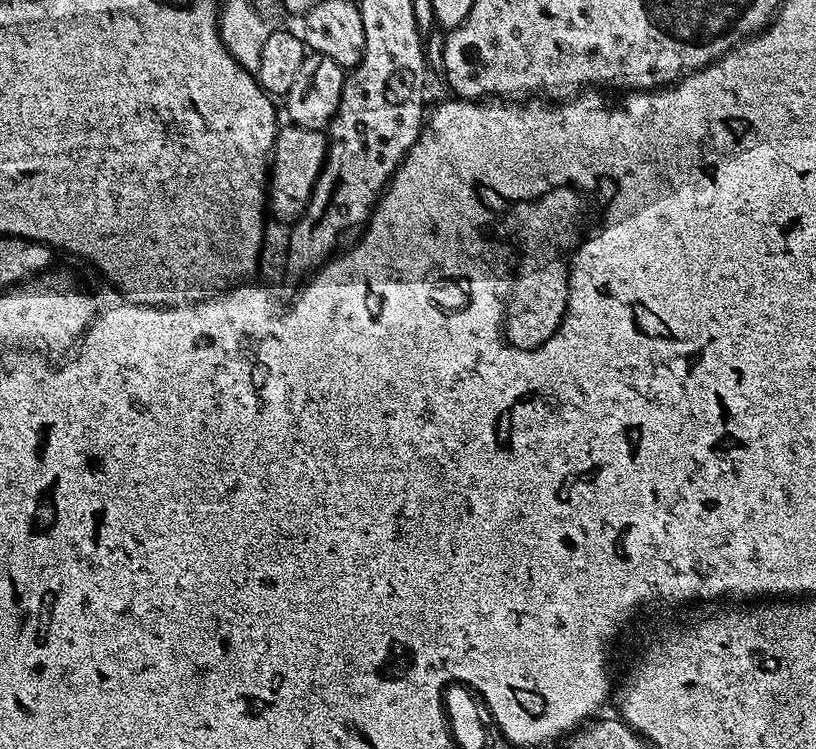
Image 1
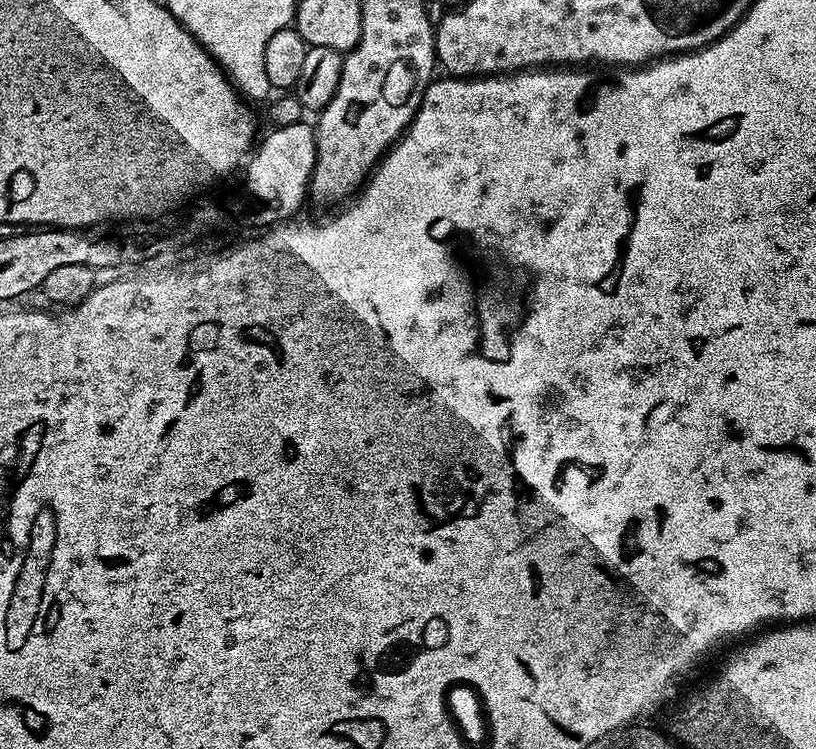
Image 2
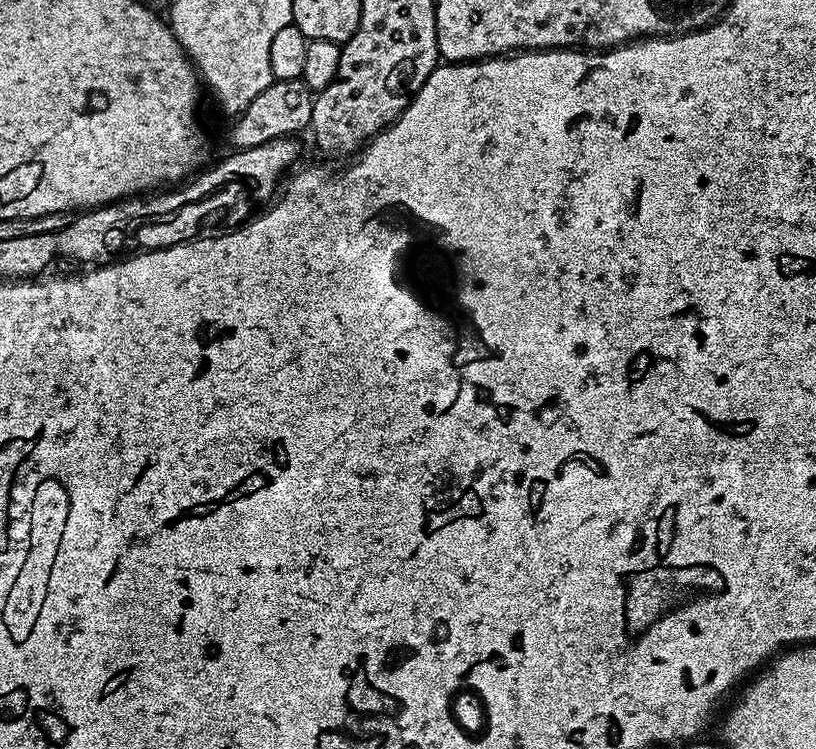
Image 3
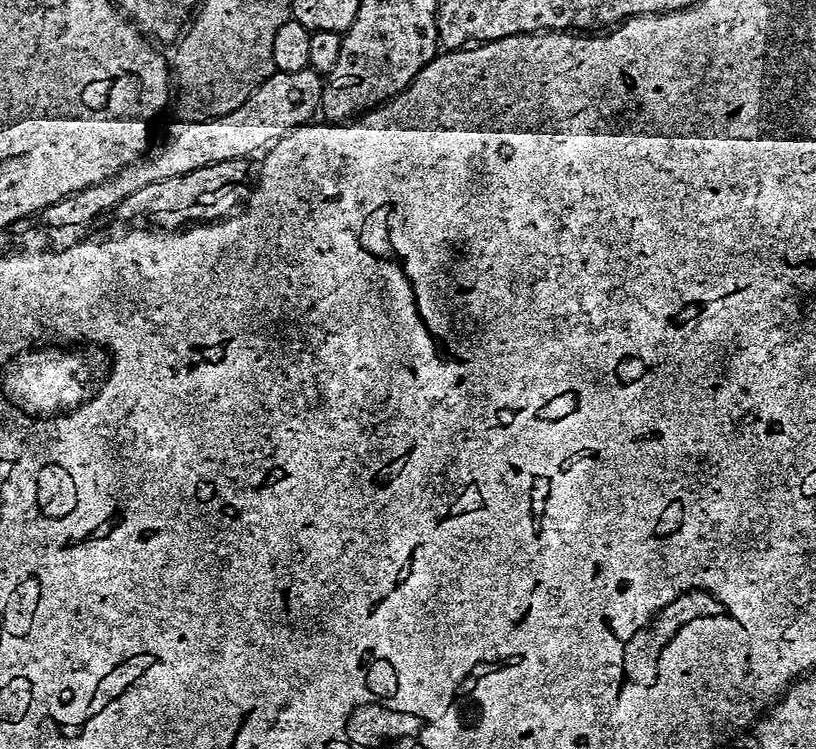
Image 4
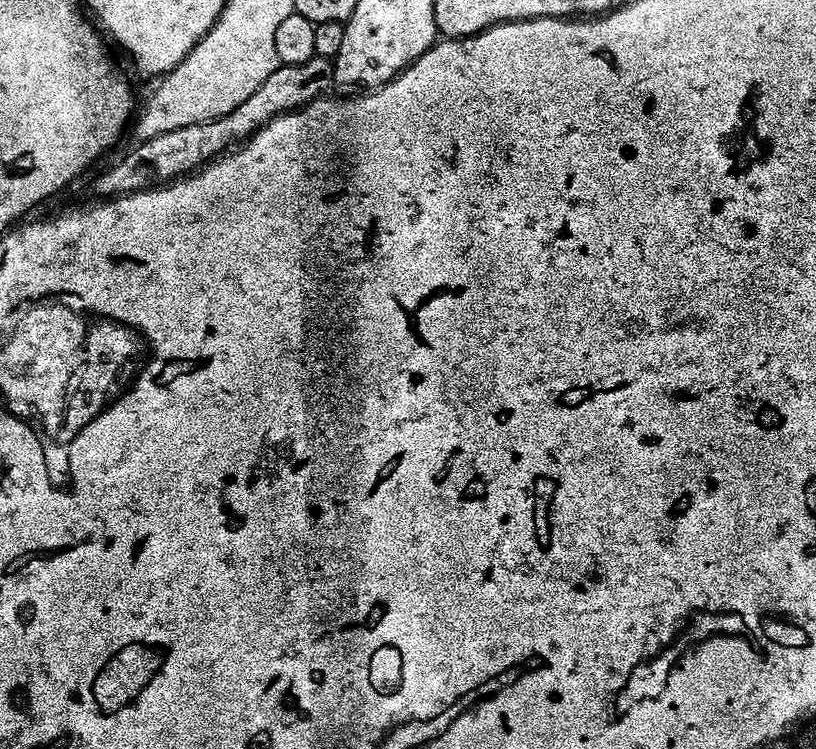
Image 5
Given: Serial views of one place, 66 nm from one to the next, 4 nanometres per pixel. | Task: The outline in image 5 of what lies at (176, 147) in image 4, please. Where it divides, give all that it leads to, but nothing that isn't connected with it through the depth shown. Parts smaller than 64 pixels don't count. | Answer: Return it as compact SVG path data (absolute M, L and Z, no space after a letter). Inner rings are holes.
M314 56L302 64L280 65L270 74L262 86L250 97L246 98L242 105L230 114L222 118L211 120L208 123L198 123L193 126L184 126L181 129L160 132L152 139L137 143L134 150L130 151L122 160L118 161L112 168L100 173L92 182L92 190L99 199L111 199L115 195L124 195L137 192L150 185L159 182L168 182L187 175L200 167L203 167L211 159L225 153L229 147L237 145L253 135L258 129L268 124L274 117L282 113L292 112L294 109L302 108L310 101L319 99L327 87L331 87L333 61L327 57Z

